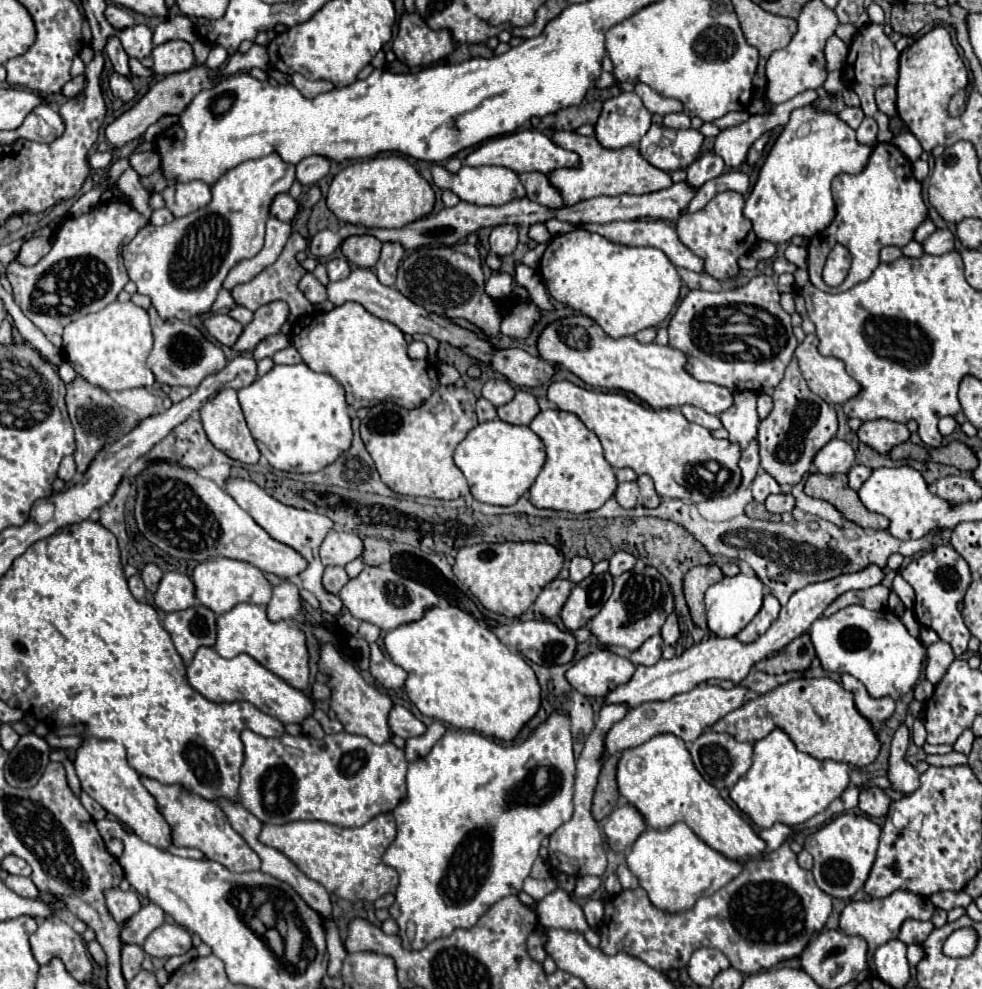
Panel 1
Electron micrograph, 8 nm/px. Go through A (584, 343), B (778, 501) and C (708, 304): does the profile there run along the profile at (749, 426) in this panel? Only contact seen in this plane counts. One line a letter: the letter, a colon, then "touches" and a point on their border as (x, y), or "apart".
A: touches (730, 406)
B: apart
C: touches (746, 389)

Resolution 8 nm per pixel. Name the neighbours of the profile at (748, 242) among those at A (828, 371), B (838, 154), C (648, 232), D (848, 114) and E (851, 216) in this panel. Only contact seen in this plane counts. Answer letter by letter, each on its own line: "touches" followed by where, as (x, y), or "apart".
A: apart
B: touches (750, 220)
C: touches (688, 247)
D: apart
E: apart

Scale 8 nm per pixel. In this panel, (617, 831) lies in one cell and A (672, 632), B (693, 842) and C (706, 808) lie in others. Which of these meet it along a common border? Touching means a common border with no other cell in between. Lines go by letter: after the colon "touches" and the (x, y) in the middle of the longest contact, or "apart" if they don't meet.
A: apart
B: touches (634, 841)
C: touches (638, 811)

